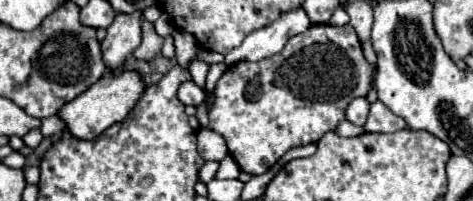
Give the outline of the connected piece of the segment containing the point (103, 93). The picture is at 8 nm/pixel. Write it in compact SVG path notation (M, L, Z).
M127 70L117 76L105 76L99 82L95 82L89 90L85 90L81 96L77 96L69 104L65 104L65 108L61 108L61 112L59 112L59 116L65 120L69 132L73 132L73 136L77 136L81 140L93 140L109 126L123 122L129 116L129 112L135 108L139 98L143 96L145 88L147 86L143 82L143 76L137 70Z

